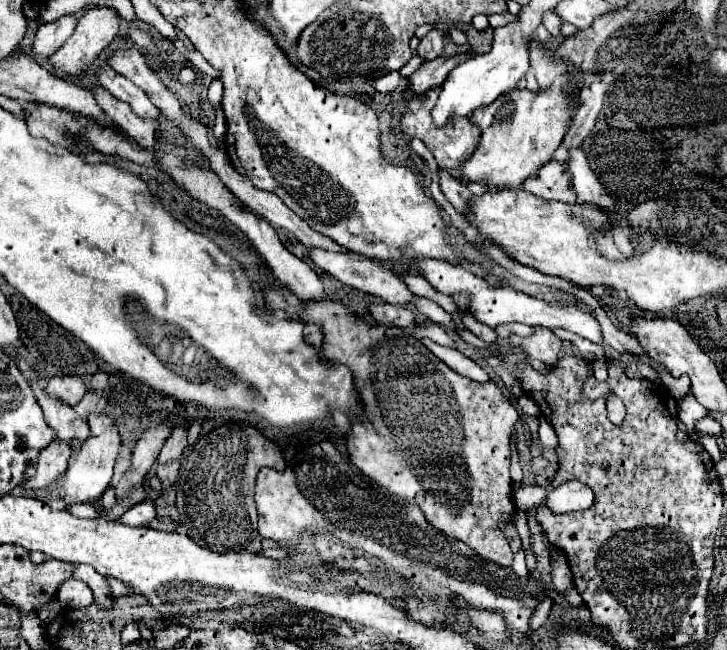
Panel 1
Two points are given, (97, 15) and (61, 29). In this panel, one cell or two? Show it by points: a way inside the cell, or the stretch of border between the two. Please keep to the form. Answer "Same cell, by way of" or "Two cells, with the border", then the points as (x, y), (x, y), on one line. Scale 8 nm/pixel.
Two cells, with the border (45, 63), (72, 36), (74, 28), (76, 28), (78, 16)

